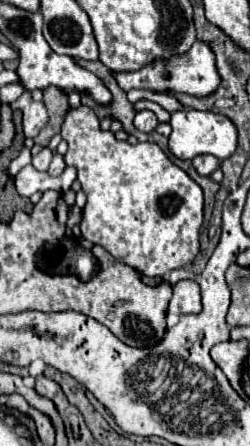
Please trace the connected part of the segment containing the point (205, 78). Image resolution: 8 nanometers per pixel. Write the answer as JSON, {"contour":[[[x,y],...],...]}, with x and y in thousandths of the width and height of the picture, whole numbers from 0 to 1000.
{"contour":[[[784,92],[760,114],[728,119],[728,123],[696,123],[680,132],[624,132],[592,146],[576,146],[560,159],[528,159],[528,164],[456,164],[472,191],[496,204],[520,204],[536,195],[552,200],[608,200],[608,204],[688,204],[688,209],[744,209],[744,213],[776,213],[776,217],[832,217],[840,209],[856,209],[856,200],[872,200],[880,191],[880,164],[864,155],[864,128],[856,114],[840,110],[832,96],[816,92]]]}

